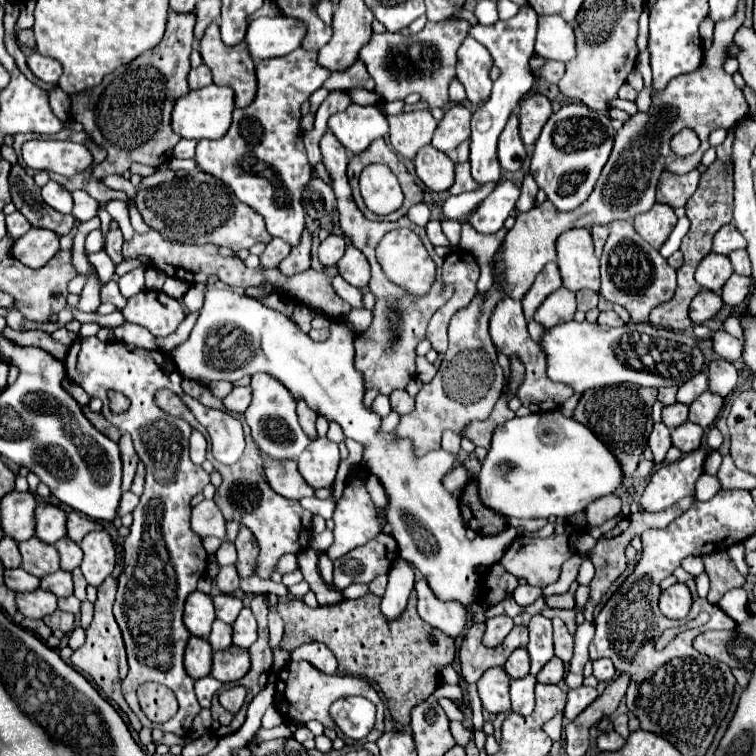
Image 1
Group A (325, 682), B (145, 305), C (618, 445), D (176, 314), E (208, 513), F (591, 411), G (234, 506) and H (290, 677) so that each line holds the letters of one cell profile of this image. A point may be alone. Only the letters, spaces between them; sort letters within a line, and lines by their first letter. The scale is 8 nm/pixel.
A H
B D
C F
E
G

